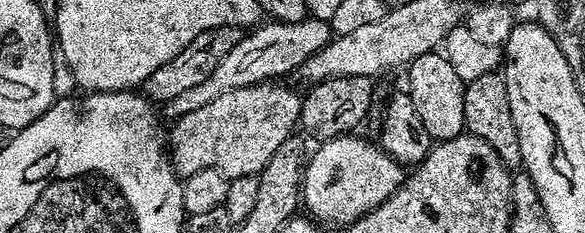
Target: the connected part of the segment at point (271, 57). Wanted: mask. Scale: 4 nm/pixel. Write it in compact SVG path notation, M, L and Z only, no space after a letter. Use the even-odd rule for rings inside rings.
M308 17L304 22L277 22L258 25L253 31L246 33L237 46L225 56L221 64L209 74L207 80L201 81L196 87L181 92L162 103L161 114L164 119L174 120L189 112L203 108L218 96L235 91L239 87L260 85L276 79L293 68L298 69L309 56L328 45L333 37L331 25L319 18Z

